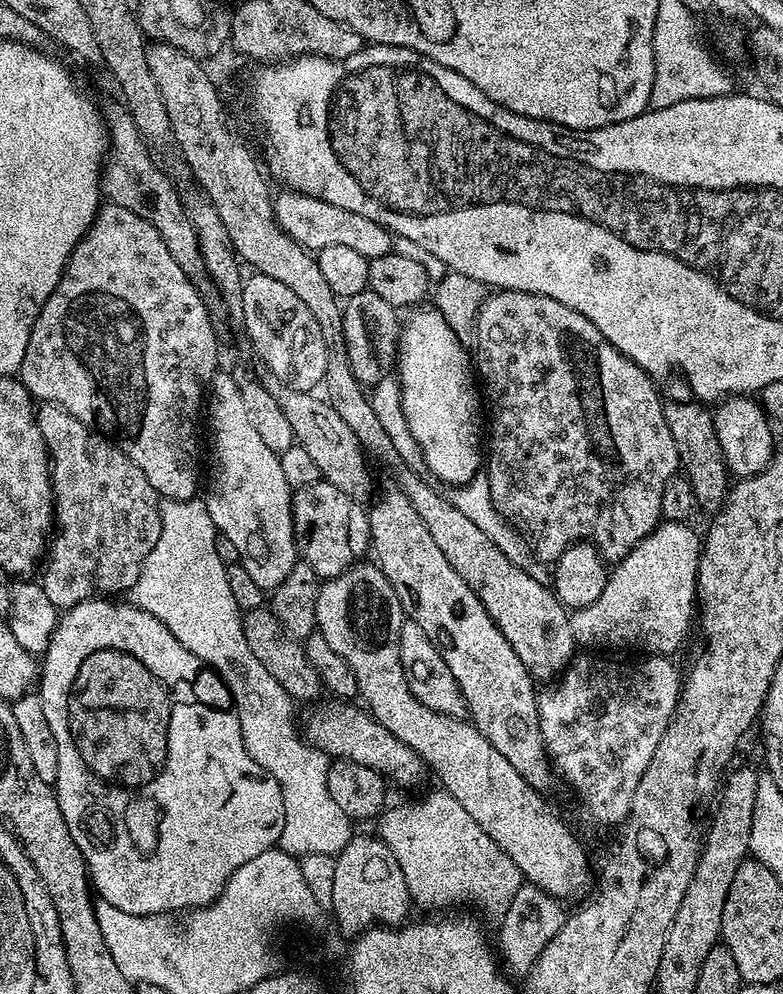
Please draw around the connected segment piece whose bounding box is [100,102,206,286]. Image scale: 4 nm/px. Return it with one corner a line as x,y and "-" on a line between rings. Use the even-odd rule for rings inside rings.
123,103
110,105
108,112
106,108
106,140
106,159
100,178
103,195
111,203
126,206
150,221
158,230
158,234
162,234
174,262
182,266
182,270
191,278
193,284
203,285
203,280
206,280
204,255
200,249
196,227
192,225
189,209
182,196
180,200
171,178
156,165
149,141
144,139

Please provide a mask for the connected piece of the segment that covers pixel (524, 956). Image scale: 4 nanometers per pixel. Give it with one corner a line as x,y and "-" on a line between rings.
527,882
521,886
518,894
514,894
514,902
510,902
510,910
506,910
506,918
502,918
502,922
498,925
500,932
498,956
502,961
503,971
509,977
524,978
532,971
534,962
538,962
538,954
546,950
546,942
550,942
550,938
554,938
554,934
558,934
558,930
564,925
566,912
560,908
563,907
552,897
547,896
541,888
536,888

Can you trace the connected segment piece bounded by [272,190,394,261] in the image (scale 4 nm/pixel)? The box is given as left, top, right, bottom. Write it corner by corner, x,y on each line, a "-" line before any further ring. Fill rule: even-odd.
280,190
275,193
272,209
276,220
290,238
294,238
303,248
319,250
326,246
351,246
367,260
382,258
394,250
394,236
374,218
354,214
354,210
342,210
342,206
330,206
330,202
313,196
303,196
300,192

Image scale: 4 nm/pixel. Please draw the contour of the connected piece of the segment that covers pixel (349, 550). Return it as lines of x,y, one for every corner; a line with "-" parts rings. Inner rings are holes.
313,479
312,484
293,491
292,521
299,559
309,564
317,577
331,578
342,574
352,567
357,558
363,557
360,555
364,551
369,551
370,537
365,509
326,479

